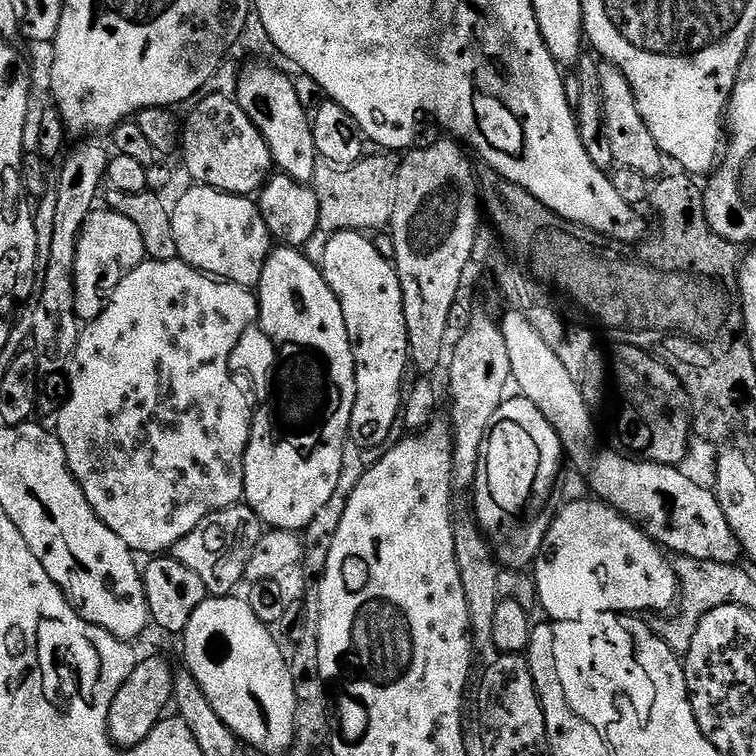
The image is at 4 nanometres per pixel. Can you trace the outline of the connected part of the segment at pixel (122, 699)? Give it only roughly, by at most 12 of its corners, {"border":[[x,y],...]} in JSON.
{"border":[[148,656],[122,682],[108,735],[127,750],[173,703],[173,665]]}

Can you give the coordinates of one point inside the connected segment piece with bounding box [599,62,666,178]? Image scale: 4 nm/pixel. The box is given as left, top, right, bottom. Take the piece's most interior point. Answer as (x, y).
(629, 139)

